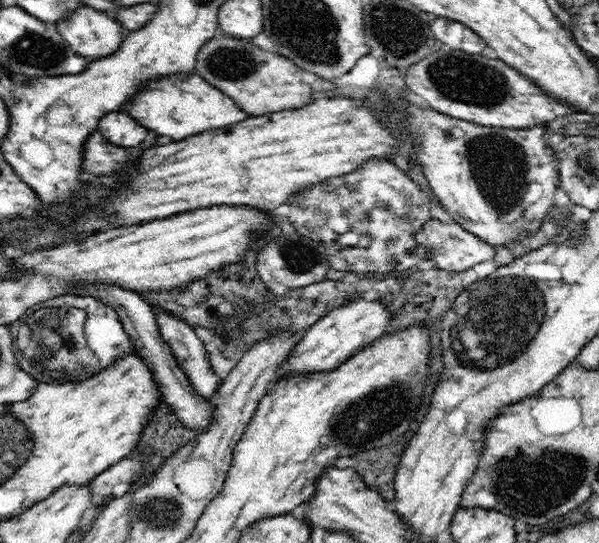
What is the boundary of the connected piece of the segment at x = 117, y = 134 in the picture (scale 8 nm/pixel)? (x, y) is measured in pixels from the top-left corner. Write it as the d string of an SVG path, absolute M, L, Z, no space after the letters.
M109 112L97 125L98 132L112 144L139 145L147 137L147 129L141 127L127 112Z

